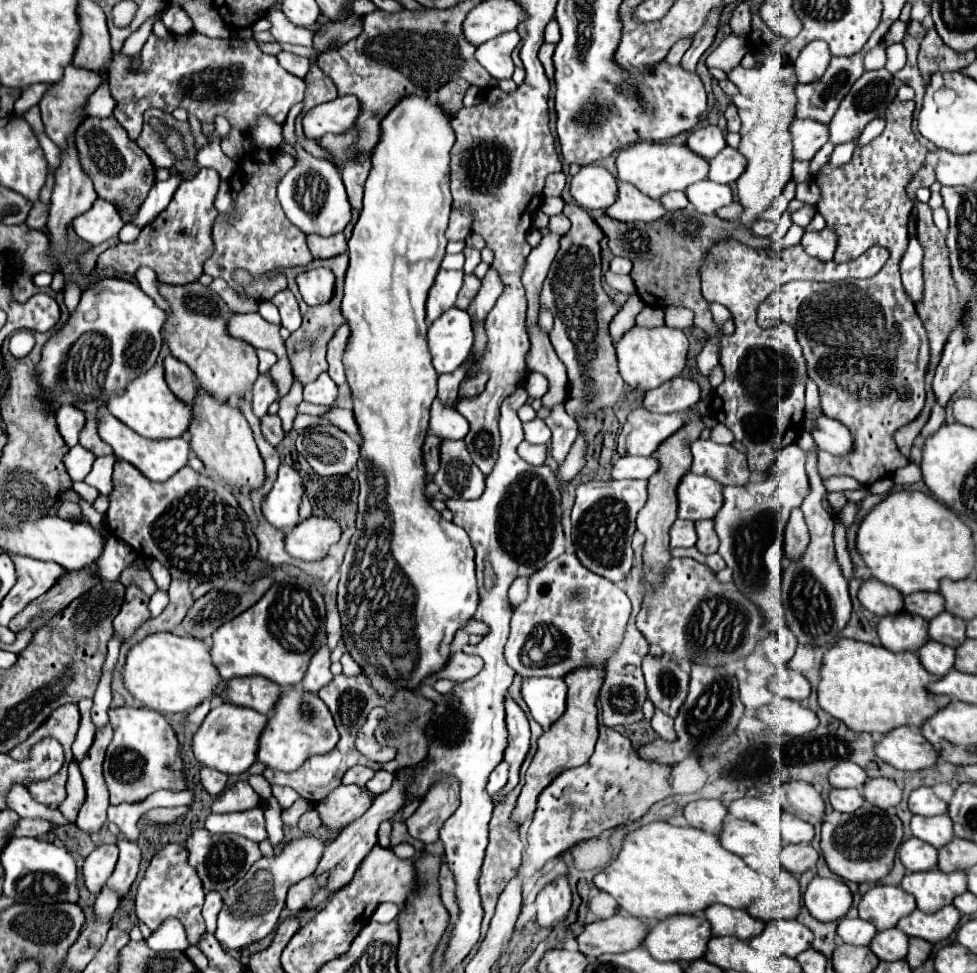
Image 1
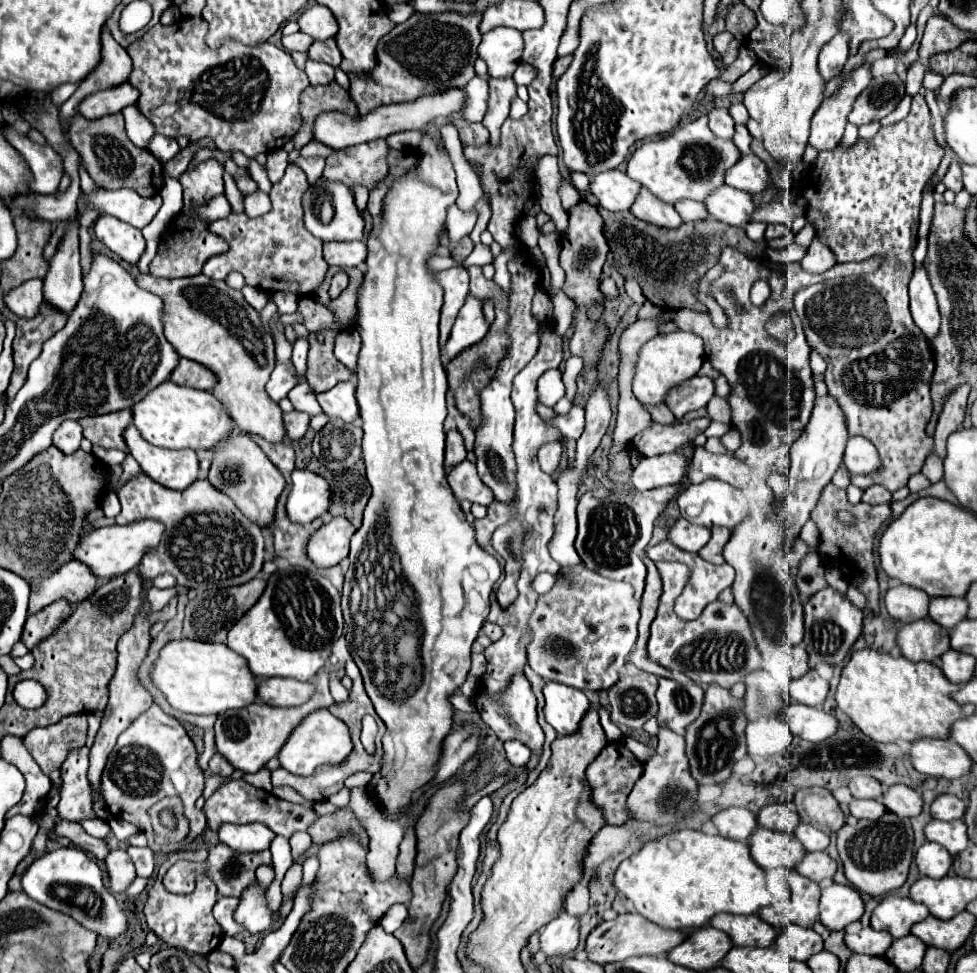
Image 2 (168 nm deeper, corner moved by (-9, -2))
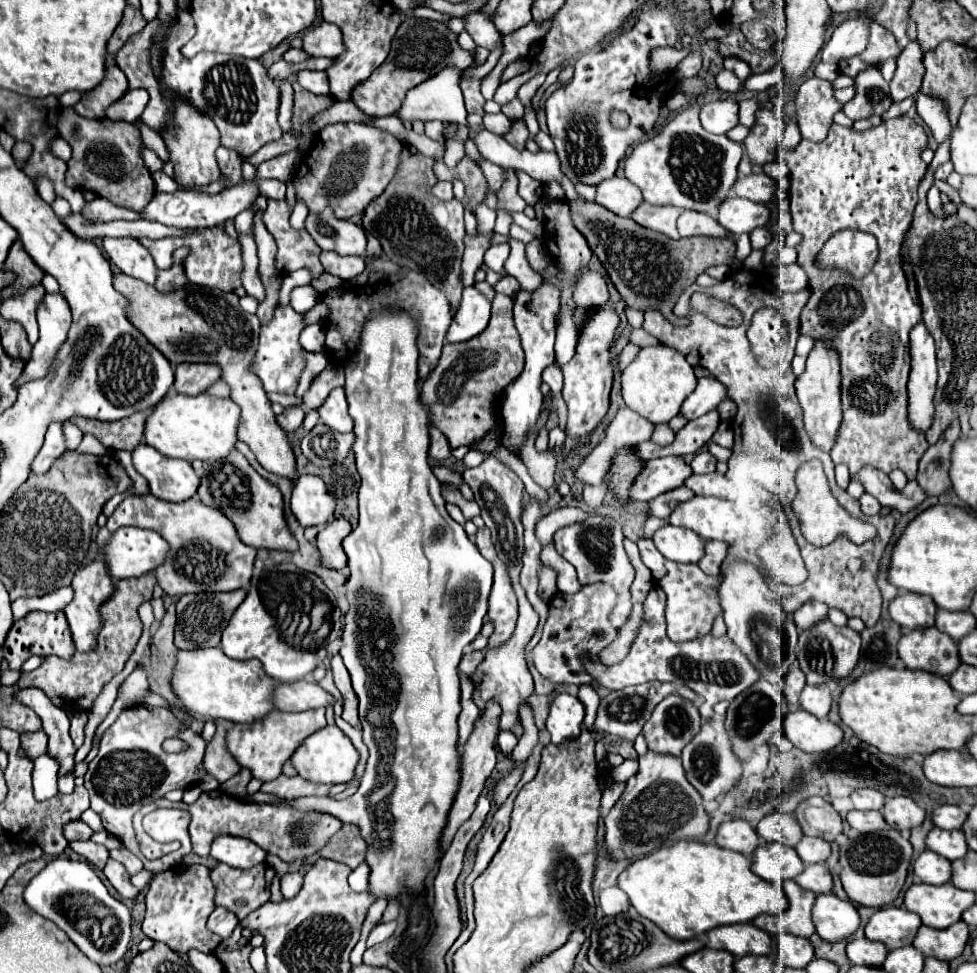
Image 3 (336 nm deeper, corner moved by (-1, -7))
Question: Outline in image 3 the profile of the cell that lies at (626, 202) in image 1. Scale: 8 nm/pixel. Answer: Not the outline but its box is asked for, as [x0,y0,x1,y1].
[631,203,683,239]

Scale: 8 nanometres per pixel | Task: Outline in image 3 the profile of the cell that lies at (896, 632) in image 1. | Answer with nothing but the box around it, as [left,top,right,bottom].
[899,627,961,677]

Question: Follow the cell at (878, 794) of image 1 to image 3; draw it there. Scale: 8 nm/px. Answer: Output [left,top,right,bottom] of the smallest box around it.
[883,797,925,831]

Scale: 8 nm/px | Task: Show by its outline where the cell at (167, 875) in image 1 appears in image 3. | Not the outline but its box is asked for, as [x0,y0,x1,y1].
[143,865,221,953]

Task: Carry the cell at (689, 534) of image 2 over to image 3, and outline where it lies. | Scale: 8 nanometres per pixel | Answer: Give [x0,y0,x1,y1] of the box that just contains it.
[653,523,705,563]

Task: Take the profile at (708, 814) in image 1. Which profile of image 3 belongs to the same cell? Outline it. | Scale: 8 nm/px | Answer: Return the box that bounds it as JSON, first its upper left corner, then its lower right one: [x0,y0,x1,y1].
[715,819,761,857]

